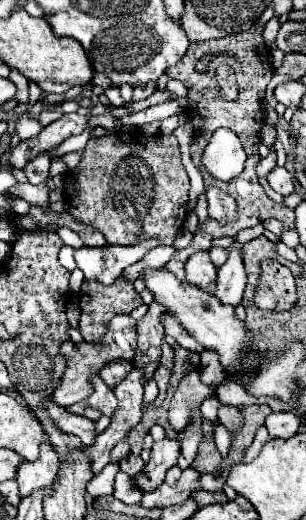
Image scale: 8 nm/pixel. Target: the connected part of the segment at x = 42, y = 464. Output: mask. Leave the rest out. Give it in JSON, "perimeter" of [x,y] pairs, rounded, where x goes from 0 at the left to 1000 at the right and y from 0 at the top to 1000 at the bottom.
{"perimeter":[[[163,854],[137,858],[137,877],[118,888],[78,888],[59,908],[52,923],[65,935],[65,958],[98,954],[111,942],[157,938],[183,923],[190,908],[190,873]]]}

